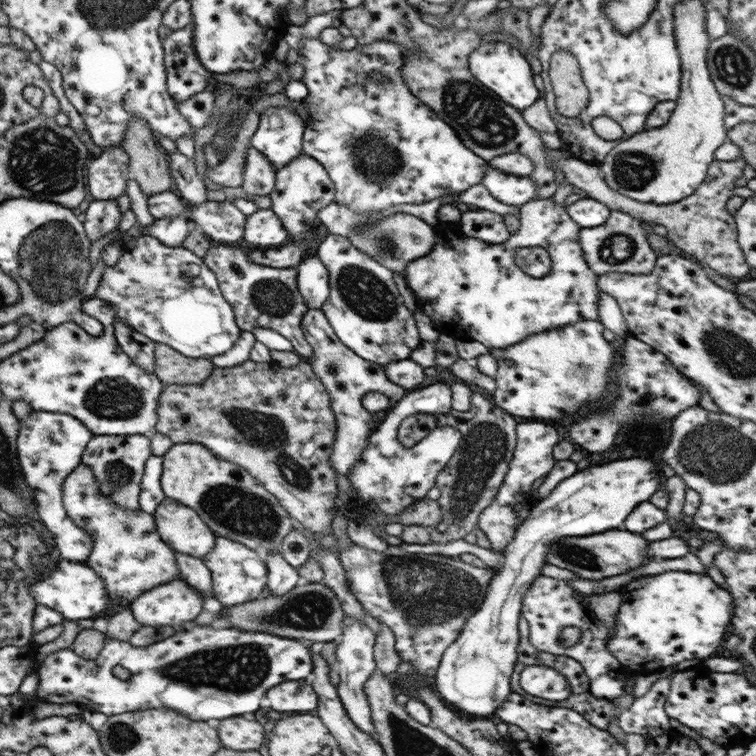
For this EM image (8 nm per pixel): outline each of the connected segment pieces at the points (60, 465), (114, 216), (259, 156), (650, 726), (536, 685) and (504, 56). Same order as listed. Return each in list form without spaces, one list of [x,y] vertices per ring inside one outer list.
[[[33,410],[19,423],[16,450],[25,481],[33,490],[36,512],[54,536],[62,558],[86,563],[95,540],[86,531],[78,528],[68,516],[67,509],[63,505],[63,485],[82,463],[82,453],[87,450],[87,445],[94,435],[86,424],[64,413]]]
[[[91,200],[83,216],[86,223],[88,238],[92,242],[104,238],[112,230],[118,228],[122,218],[122,211],[118,209],[115,200]]]
[[[254,147],[247,150],[247,160],[241,187],[252,196],[268,196],[275,185],[275,168],[267,158]]]
[[[659,678],[645,695],[635,698],[630,708],[618,717],[618,726],[626,734],[647,738],[662,736],[671,730],[664,708],[670,690],[670,678]]]
[[[549,663],[526,667],[518,677],[520,686],[539,700],[562,701],[571,695],[567,678]]]
[[[482,41],[469,56],[469,69],[484,86],[493,90],[504,102],[517,108],[519,111],[532,106],[540,98],[540,91],[534,85],[536,77],[530,69],[524,54],[501,41]]]

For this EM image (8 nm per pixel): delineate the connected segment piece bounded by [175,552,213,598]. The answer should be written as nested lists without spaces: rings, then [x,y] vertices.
[[[175,552],[175,559],[179,565],[181,578],[194,587],[200,596],[204,594],[206,598],[212,598],[211,572],[203,560],[181,552]]]

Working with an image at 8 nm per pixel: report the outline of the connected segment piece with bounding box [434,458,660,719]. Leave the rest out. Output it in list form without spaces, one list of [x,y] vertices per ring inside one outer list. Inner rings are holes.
[[[644,458],[614,460],[564,478],[546,498],[529,505],[529,515],[517,526],[514,538],[501,552],[504,561],[495,568],[484,602],[468,618],[458,638],[444,651],[434,684],[444,702],[461,715],[494,718],[496,709],[511,693],[511,679],[519,648],[519,620],[524,595],[540,569],[547,563],[550,545],[567,537],[590,537],[618,528],[626,516],[650,497],[660,486],[660,472],[654,462]]]

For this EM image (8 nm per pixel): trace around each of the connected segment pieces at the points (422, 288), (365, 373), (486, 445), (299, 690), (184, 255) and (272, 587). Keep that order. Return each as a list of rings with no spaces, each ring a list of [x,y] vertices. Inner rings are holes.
[[[552,197],[545,199],[532,199],[526,204],[520,205],[519,215],[517,217],[519,218],[520,222],[518,231],[511,234],[509,239],[502,244],[490,244],[489,242],[484,242],[483,240],[466,236],[458,228],[456,228],[456,230],[454,230],[454,228],[452,228],[452,230],[446,230],[446,228],[444,228],[444,224],[437,221],[436,226],[433,225],[436,235],[436,242],[432,247],[432,252],[406,265],[406,271],[404,271],[403,274],[404,280],[406,284],[408,284],[409,290],[412,290],[412,293],[415,294],[415,298],[418,302],[418,308],[421,309],[426,316],[431,317],[432,323],[434,323],[436,330],[438,330],[440,334],[448,334],[452,337],[465,338],[468,340],[477,340],[488,348],[504,348],[523,341],[526,336],[532,336],[532,334],[540,334],[540,332],[556,330],[556,328],[564,328],[564,326],[570,326],[579,321],[598,321],[599,289],[597,286],[598,279],[596,278],[598,275],[588,268],[588,264],[582,256],[582,247],[579,241],[581,226],[576,224],[576,222],[570,218],[566,207],[554,202]],[[526,246],[542,246],[542,248],[546,249],[548,255],[550,255],[550,259],[552,260],[552,268],[550,272],[546,274],[546,276],[542,276],[542,278],[533,278],[532,276],[523,273],[522,270],[520,270],[520,268],[516,265],[516,252],[518,252],[520,248]]]
[[[321,308],[308,309],[302,318],[302,331],[313,350],[312,356],[307,358],[307,363],[326,387],[326,391],[330,395],[330,406],[335,414],[336,438],[329,461],[334,472],[348,477],[349,472],[355,468],[355,464],[360,462],[369,436],[378,425],[374,422],[372,413],[363,407],[362,398],[367,393],[381,393],[388,398],[400,400],[408,393],[402,386],[396,386],[388,380],[387,374],[384,372],[385,365],[364,360],[351,348],[348,348],[328,324],[322,311]]]
[[[472,390],[472,407],[466,412],[450,409],[446,414],[414,414],[405,418],[397,430],[397,437],[405,447],[413,447],[438,426],[453,426],[461,434],[459,446],[448,464],[439,472],[435,484],[441,496],[437,500],[441,519],[438,524],[428,527],[429,542],[446,544],[464,539],[476,528],[479,514],[492,504],[496,493],[502,486],[509,469],[519,425],[511,414],[496,407],[493,400],[488,400],[482,390]]]
[[[284,682],[280,686],[274,686],[268,694],[270,708],[276,712],[300,712],[308,713],[318,706],[318,695],[313,686],[300,682]]]
[[[149,234],[140,238],[127,236],[121,252],[116,266],[104,266],[98,291],[94,294],[94,297],[104,299],[117,308],[116,320],[126,322],[156,344],[166,343],[188,358],[211,359],[224,354],[238,342],[242,331],[235,322],[233,308],[221,294],[214,272],[197,255],[182,246],[166,246]]]
[[[267,552],[264,560],[266,560],[266,568],[268,569],[266,586],[272,595],[282,596],[289,593],[298,584],[300,575],[297,569],[290,566],[281,553]]]

